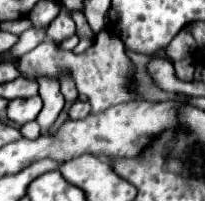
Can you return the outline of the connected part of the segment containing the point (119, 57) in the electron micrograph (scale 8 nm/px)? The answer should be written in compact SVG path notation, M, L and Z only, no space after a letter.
M101 31L95 37L95 43L91 49L87 49L83 55L75 55L73 51L63 53L57 43L53 41L43 41L41 45L37 45L33 51L29 51L27 55L23 55L17 63L17 69L21 71L23 77L31 77L31 79L39 79L39 77L55 77L57 81L61 81L63 73L69 73L75 79L75 87L81 95L87 95L89 103L91 103L91 111L97 115L107 107L119 105L119 103L129 103L129 101L137 101L141 99L139 95L133 93L131 85L133 85L133 77L135 77L135 65L131 63L131 59L127 57L123 43L117 37L111 37L111 33Z

